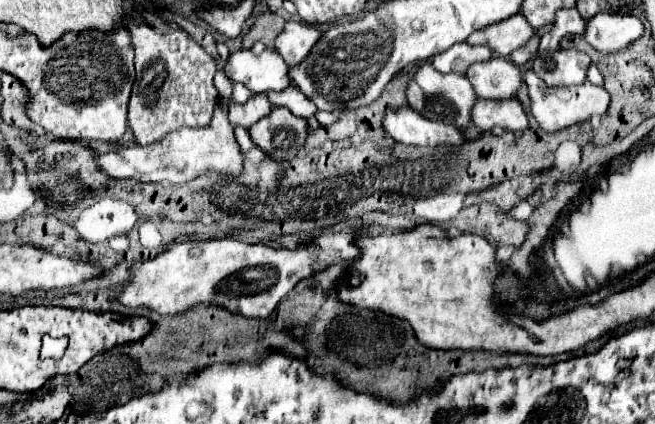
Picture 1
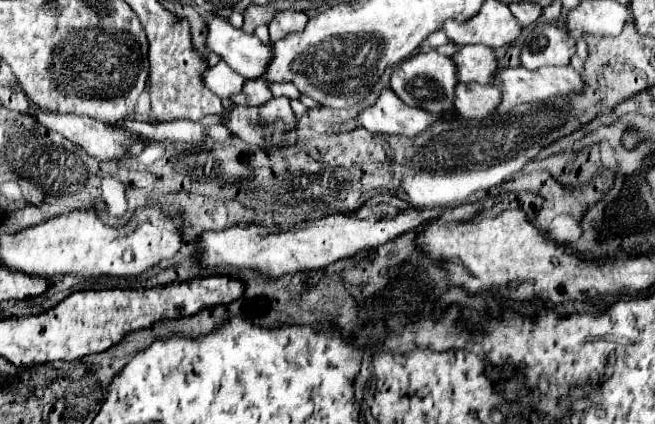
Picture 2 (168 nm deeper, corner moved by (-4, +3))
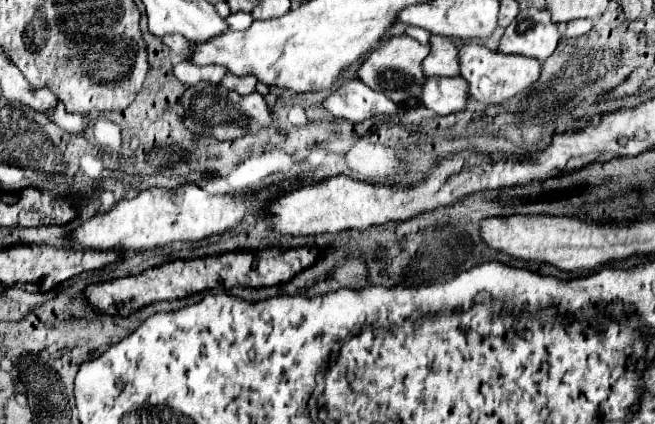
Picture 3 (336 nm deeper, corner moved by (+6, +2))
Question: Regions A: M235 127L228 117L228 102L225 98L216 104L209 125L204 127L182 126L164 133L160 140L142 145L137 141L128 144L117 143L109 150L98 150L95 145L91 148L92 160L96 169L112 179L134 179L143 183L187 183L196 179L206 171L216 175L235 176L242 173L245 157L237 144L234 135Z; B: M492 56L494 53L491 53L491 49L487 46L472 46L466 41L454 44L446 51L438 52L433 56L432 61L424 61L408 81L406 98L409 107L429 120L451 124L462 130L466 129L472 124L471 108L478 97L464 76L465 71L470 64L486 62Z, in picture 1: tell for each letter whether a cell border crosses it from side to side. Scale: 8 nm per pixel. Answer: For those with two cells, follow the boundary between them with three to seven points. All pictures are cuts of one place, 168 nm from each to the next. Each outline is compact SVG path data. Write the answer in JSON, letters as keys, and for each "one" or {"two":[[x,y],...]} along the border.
{"A":"one","B":{"two":[[432,61],[431,63],[441,72],[457,72],[463,75]]}}

